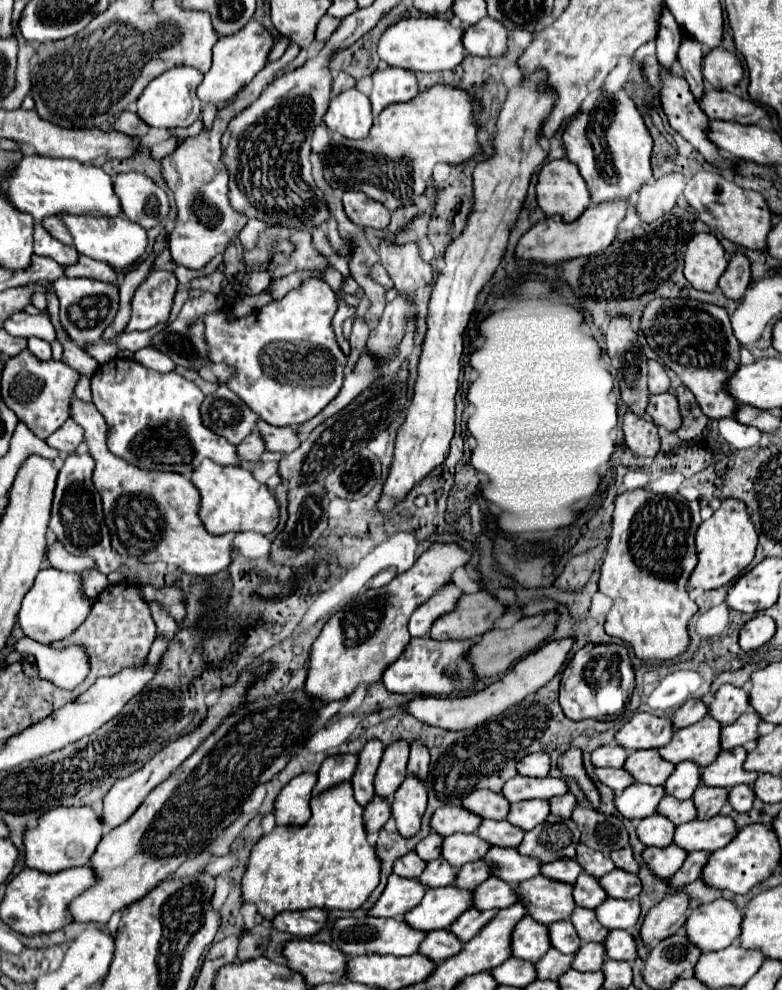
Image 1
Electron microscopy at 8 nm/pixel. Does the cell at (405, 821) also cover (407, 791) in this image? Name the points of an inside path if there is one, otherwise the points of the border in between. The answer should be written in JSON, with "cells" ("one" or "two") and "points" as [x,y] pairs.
{"cells":"one","points":[[410,806]]}

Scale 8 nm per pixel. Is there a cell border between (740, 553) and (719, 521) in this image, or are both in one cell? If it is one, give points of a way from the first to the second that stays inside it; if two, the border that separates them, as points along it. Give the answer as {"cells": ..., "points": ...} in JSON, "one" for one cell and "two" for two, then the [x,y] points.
{"cells":"one","points":[[738,545]]}

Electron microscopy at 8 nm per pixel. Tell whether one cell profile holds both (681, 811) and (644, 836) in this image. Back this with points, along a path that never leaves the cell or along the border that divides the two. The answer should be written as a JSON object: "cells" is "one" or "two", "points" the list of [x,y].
{"cells":"two","points":[[656,813],[657,815],[663,816],[663,819],[668,819],[669,823],[672,823],[673,827],[675,827]]}

